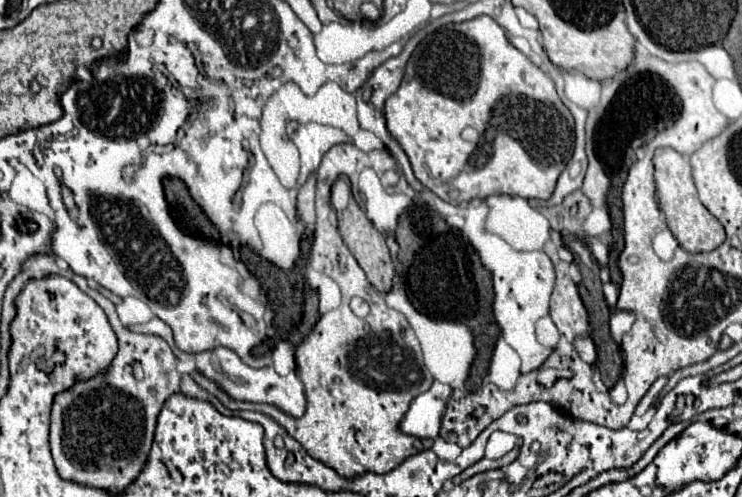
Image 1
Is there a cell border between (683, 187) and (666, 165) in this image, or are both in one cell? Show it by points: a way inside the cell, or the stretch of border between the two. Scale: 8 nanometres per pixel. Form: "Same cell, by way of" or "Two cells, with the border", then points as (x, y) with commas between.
Same cell, by way of (675, 175)

